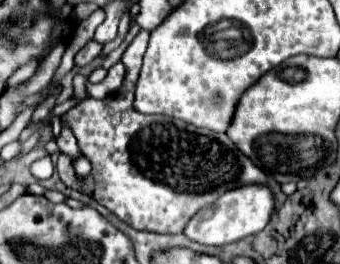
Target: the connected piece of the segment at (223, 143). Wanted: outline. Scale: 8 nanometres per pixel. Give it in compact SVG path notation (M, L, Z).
M141 30L125 50L121 60L125 64L125 80L119 90L103 100L85 98L61 116L61 126L71 128L81 154L89 158L91 172L87 176L77 176L65 154L57 160L57 172L67 188L105 206L127 226L147 232L179 234L197 210L215 202L225 190L265 182L265 174L237 150L227 134L197 128L175 118L141 114L133 108L147 42L149 32Z

